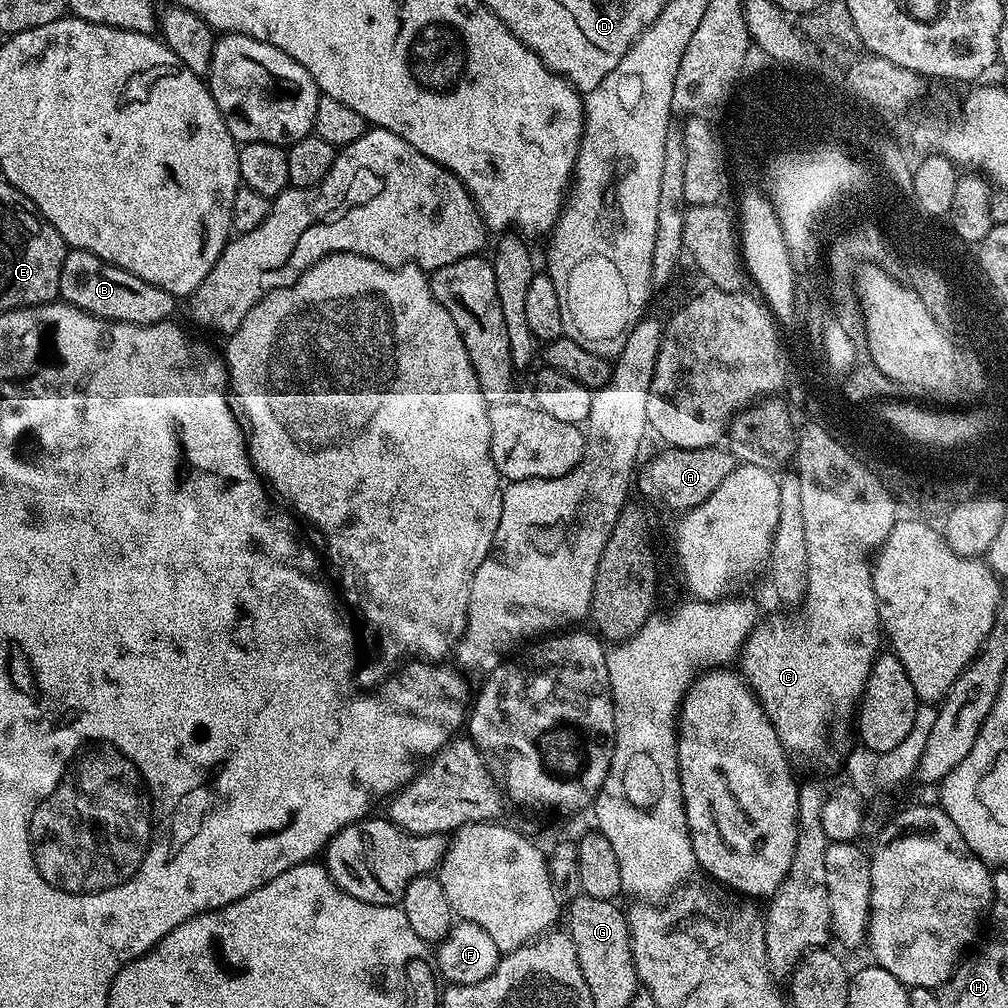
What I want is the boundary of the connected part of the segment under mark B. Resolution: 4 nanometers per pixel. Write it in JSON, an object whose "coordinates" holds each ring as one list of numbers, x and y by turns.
{"coordinates":[[81,248,65,251,60,275,59,299,103,320,127,324,157,324,175,317,177,297,150,282,142,282,138,274,122,270]]}

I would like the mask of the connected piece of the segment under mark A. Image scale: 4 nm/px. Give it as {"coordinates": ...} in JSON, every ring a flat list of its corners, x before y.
{"coordinates":[[666,446,662,450,643,472,640,488,648,497,661,501,670,509,678,510,677,512,685,512,696,505,701,505,736,465,736,459,731,451,720,446,711,448]]}

